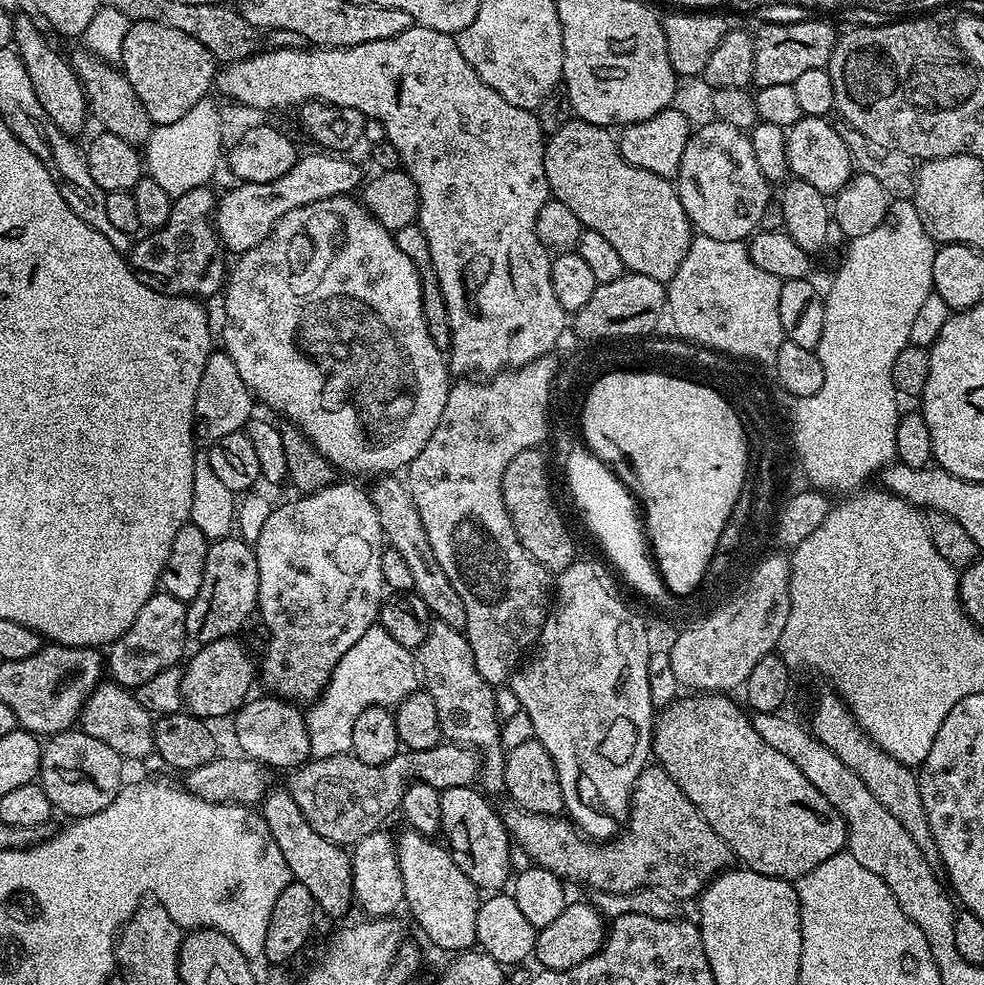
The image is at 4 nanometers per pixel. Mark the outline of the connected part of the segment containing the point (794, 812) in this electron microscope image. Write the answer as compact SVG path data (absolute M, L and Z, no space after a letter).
M684 694L669 708L659 709L652 726L652 756L655 763L678 782L682 794L726 841L733 857L749 872L766 874L779 880L795 882L810 874L814 866L822 866L826 858L845 851L848 843L848 824L838 810L827 800L770 742L758 734L752 725L752 716L739 708L728 694Z

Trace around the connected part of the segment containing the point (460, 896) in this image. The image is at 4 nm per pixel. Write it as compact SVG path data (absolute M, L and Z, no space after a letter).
M404 830L401 836L395 837L395 841L398 866L402 870L404 904L409 914L420 922L425 938L434 947L441 948L444 952L452 952L448 954L459 954L471 949L476 944L476 919L482 903L481 890L459 869L449 849L443 843L435 844L437 841L433 837Z

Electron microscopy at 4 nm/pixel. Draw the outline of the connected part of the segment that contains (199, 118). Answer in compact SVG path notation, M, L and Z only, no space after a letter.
M210 98L199 100L187 114L175 123L159 125L156 138L148 141L144 148L147 173L158 182L158 186L173 198L187 190L205 187L222 160L222 116Z

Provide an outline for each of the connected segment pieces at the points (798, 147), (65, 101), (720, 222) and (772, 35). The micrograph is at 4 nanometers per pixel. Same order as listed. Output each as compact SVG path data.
M801 116L792 128L787 129L786 156L788 171L795 179L810 182L814 190L832 198L848 185L854 175L854 165L841 129L835 128L830 121L822 116Z
M18 15L13 19L10 33L10 40L13 42L11 43L21 62L25 64L25 72L30 76L30 86L33 87L34 100L40 103L39 111L46 117L47 123L55 126L59 132L69 138L79 137L78 134L83 130L84 123L90 120L84 87L66 56L63 56L40 33L41 25L35 19L33 20L28 16L19 17Z
M713 119L712 124L704 124L701 128L697 127L689 136L686 142L686 150L682 154L682 162L680 169L675 174L674 183L676 192L680 195L682 206L688 215L688 221L692 223L693 229L699 235L708 237L709 241L719 242L721 245L726 245L732 241L747 241L761 227L760 219L764 216L764 211L768 208L768 199L771 198L772 192L770 189L770 181L762 174L762 170L758 166L758 158L754 158L754 150L752 149L752 141L743 132L739 132L734 126L726 126L721 120Z
M811 18L793 24L761 23L760 29L755 29L754 32L752 84L756 88L793 84L798 74L803 74L805 70L827 68L838 39L838 32L824 20L827 19Z

